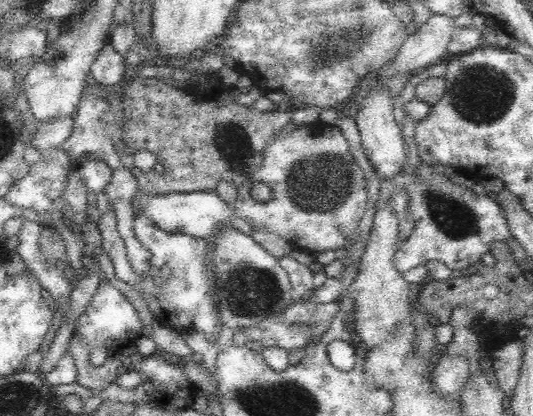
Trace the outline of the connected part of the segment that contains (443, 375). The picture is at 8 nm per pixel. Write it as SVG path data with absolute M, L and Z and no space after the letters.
M445 354L443 358L437 358L435 370L433 370L433 384L441 394L445 396L455 396L463 390L463 384L471 378L471 368L469 368L469 358L463 354Z

